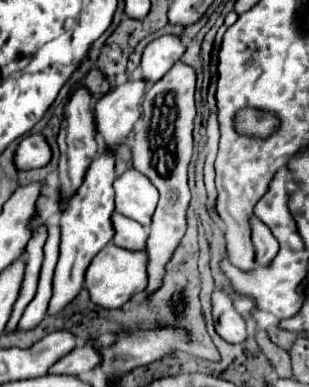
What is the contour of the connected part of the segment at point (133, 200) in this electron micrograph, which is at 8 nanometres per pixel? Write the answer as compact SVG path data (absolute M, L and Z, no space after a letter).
M130 168L114 180L114 190L116 210L142 226L150 226L154 208L158 204L158 190L154 184L144 174Z

